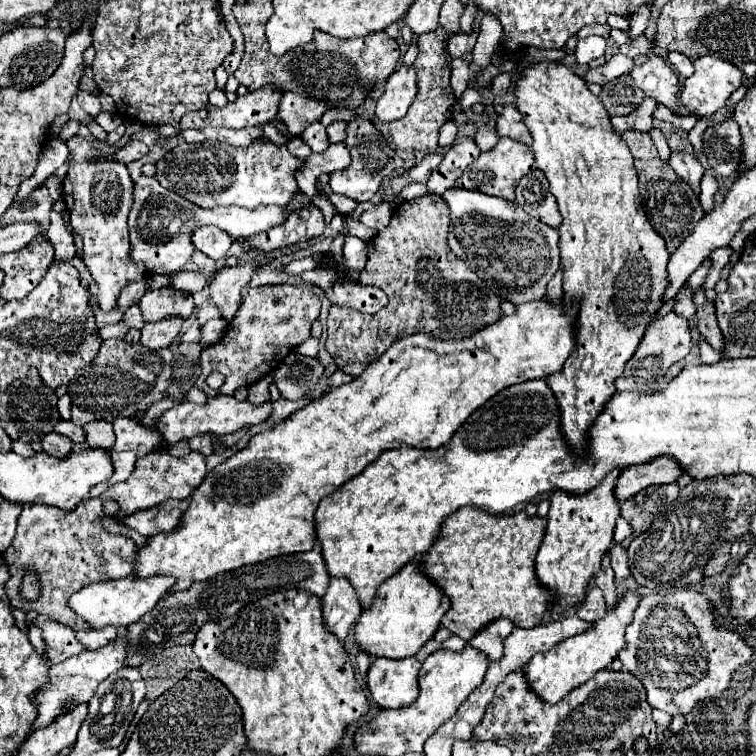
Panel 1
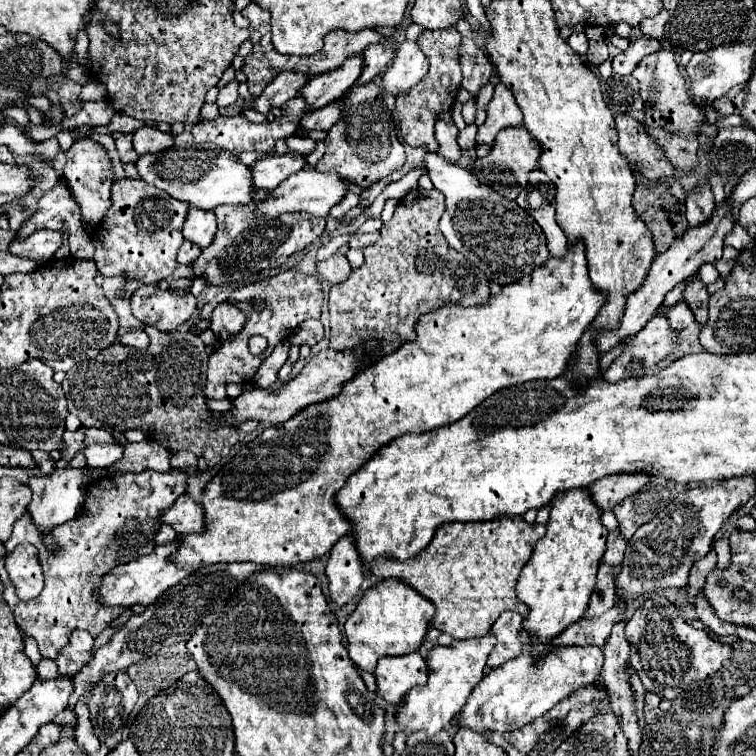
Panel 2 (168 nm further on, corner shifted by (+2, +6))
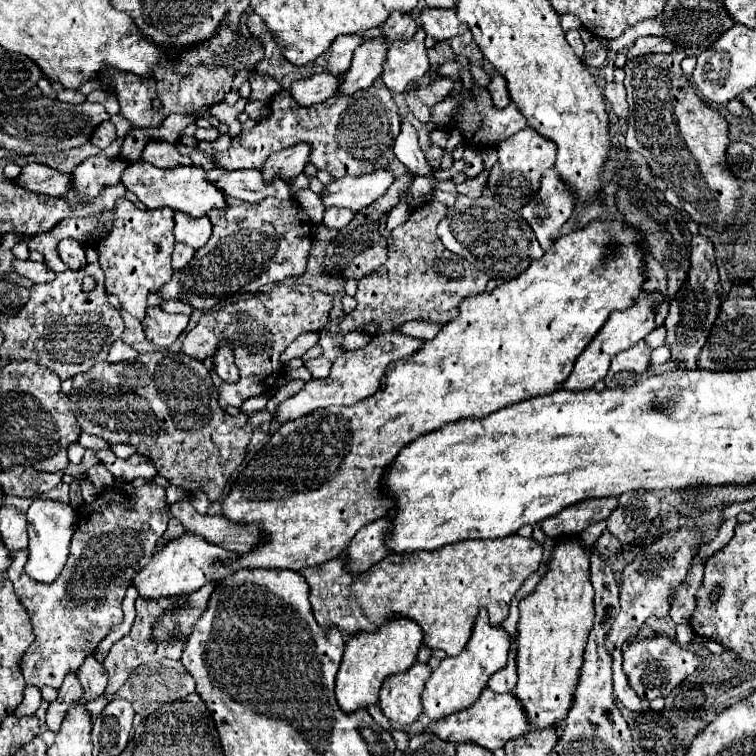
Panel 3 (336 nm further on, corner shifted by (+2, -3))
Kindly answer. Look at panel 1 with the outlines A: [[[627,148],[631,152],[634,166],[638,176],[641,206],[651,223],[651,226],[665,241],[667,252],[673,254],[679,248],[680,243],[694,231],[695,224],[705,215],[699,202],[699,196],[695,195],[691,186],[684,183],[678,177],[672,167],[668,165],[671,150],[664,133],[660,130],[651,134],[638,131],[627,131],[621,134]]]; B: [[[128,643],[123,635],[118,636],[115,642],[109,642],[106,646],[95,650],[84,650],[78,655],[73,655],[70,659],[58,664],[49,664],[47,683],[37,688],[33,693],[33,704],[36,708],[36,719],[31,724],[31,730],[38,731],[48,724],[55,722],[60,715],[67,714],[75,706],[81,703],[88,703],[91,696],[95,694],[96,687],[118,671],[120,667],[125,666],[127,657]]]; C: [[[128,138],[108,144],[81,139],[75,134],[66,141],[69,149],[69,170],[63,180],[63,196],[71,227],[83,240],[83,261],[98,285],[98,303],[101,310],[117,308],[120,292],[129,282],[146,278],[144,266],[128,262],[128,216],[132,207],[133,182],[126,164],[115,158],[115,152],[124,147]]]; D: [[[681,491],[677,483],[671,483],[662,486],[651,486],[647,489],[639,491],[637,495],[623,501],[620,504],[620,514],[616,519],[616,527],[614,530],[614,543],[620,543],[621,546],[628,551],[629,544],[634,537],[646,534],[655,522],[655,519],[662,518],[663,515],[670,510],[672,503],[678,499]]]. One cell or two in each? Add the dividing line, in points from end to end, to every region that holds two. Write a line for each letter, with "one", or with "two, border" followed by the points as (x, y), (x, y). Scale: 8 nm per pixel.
A: two, border (651, 134), (651, 140), (658, 155), (667, 163)
B: one
C: one
D: two, border (620, 514), (631, 527), (630, 535), (621, 543)

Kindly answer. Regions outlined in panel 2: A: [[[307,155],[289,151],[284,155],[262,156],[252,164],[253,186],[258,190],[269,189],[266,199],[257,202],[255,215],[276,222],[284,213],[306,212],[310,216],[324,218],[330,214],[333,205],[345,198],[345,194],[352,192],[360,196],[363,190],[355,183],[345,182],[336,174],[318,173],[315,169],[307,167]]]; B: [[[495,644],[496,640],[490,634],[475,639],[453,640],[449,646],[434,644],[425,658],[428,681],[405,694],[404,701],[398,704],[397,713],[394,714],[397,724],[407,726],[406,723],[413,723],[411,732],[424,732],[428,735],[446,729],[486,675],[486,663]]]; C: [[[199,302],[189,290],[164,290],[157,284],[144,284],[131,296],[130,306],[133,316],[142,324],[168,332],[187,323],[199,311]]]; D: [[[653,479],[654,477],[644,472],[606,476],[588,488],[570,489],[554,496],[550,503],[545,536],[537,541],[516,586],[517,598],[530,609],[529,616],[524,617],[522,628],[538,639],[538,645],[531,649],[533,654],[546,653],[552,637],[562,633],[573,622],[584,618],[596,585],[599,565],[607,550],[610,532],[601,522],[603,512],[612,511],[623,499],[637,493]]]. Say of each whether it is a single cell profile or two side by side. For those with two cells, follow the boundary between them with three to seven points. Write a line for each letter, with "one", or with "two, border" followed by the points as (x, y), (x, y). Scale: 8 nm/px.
A: two, border (305, 169), (292, 173), (269, 190)
B: one
C: one
D: two, border (588, 487), (589, 497), (602, 512)

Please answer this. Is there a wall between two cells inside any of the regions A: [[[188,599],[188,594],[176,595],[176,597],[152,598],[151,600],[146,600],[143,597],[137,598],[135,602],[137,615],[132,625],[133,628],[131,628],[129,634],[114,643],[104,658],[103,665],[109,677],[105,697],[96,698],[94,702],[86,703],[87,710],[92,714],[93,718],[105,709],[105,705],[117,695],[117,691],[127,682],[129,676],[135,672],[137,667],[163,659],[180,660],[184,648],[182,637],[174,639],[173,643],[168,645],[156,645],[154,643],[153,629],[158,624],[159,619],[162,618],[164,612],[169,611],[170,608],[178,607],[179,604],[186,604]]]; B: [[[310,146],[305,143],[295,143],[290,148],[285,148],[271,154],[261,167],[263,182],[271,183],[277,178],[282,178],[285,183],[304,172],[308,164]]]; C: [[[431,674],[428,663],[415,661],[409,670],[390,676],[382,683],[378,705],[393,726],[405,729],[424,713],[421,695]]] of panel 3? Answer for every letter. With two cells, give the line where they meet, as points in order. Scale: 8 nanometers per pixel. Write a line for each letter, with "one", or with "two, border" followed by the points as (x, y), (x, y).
A: one
B: one
C: one

